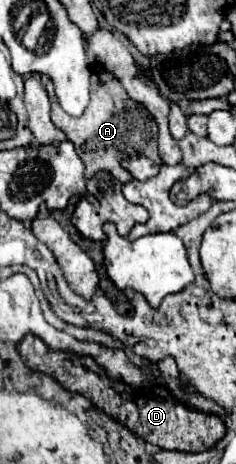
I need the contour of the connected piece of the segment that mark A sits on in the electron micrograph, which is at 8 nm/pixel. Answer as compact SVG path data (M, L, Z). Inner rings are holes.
M96 70L92 74L92 98L88 108L82 116L70 116L66 114L60 104L56 102L56 96L52 92L52 82L46 84L48 98L52 102L52 122L68 136L68 140L74 144L80 160L86 166L86 178L92 178L96 172L106 170L112 176L116 176L122 184L130 180L128 170L120 166L122 158L134 158L134 156L146 156L152 162L160 164L158 156L158 126L154 118L136 102L132 102L126 94L126 90L120 86L114 74L108 74L106 70Z

